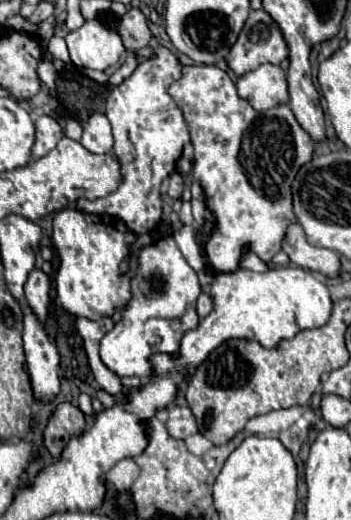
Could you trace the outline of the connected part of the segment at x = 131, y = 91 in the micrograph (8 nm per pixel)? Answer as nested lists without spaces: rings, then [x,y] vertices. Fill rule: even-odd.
[[[158,48],[156,56],[148,58],[144,64],[140,64],[130,78],[126,78],[120,86],[114,86],[110,90],[110,96],[106,100],[106,116],[112,124],[114,134],[114,152],[122,164],[122,178],[124,182],[120,188],[100,200],[78,200],[76,208],[86,214],[110,214],[120,218],[134,234],[150,234],[158,228],[162,220],[162,196],[160,196],[160,184],[164,176],[170,176],[174,172],[174,164],[182,154],[184,144],[190,140],[188,124],[184,120],[184,112],[178,108],[174,98],[168,94],[168,88],[182,78],[182,62],[176,54],[172,54],[168,48]]]

